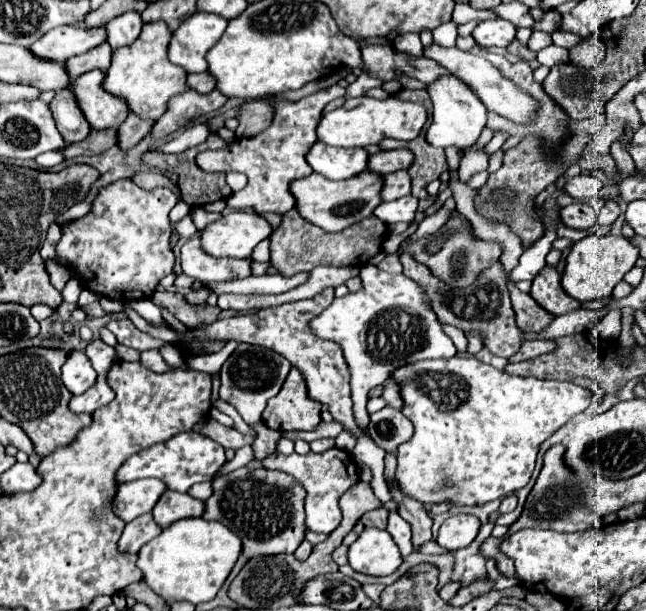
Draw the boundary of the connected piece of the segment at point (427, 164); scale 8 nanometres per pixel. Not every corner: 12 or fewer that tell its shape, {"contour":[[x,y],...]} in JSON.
{"contour":[[419,137],[383,139],[381,149],[405,147],[415,155],[409,167],[411,195],[431,199],[427,185],[449,169],[445,151]]}

